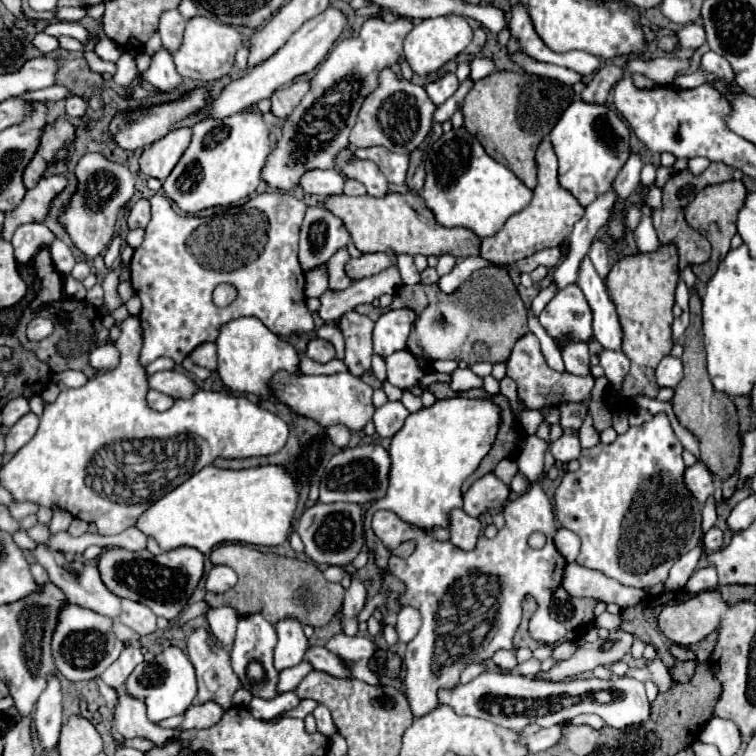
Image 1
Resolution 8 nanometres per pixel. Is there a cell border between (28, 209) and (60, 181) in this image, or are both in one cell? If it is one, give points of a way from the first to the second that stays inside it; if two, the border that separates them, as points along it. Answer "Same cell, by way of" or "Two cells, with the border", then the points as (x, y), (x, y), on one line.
Same cell, by way of (45, 192)

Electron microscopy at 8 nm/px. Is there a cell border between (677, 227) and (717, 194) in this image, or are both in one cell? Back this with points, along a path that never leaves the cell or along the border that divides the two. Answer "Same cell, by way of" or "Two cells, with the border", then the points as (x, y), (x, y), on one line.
Two cells, with the border (711, 251), (711, 243), (707, 240), (707, 237), (687, 224), (684, 211), (703, 188), (734, 180)

